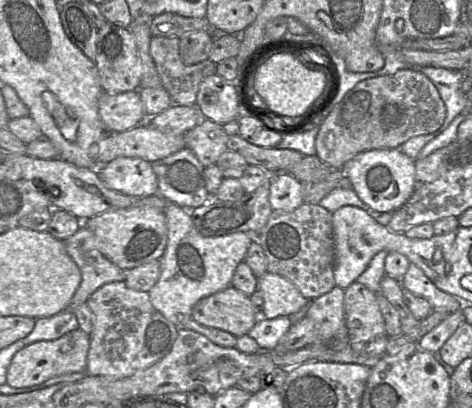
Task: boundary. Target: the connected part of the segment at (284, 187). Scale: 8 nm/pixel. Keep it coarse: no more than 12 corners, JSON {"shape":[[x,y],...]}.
{"shape":[[289,173],[271,175],[274,211],[304,203],[301,181]]}

